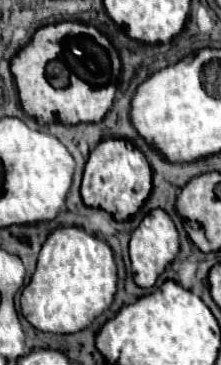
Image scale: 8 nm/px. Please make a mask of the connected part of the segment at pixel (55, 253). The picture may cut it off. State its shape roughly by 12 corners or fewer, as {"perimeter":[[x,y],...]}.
{"perimeter":[[81,227],[43,243],[21,313],[77,333],[111,307],[111,247]]}

